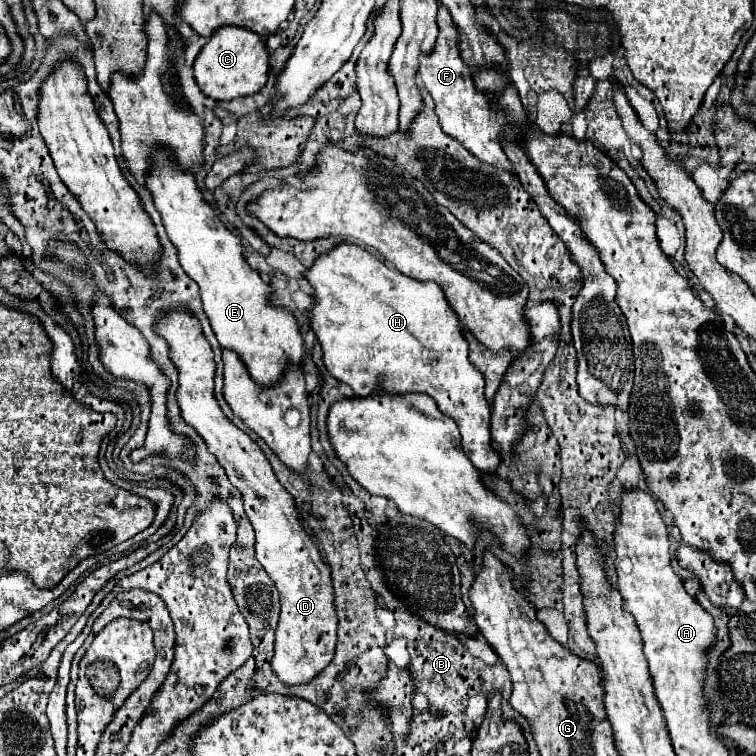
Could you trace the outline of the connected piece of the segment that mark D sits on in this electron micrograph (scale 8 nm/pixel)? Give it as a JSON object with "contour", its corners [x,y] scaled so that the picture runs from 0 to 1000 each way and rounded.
{"contour":[[[235,410],[214,418],[206,439],[225,455],[225,474],[238,492],[238,511],[233,521],[241,553],[270,579],[275,595],[288,606],[304,638],[320,651],[325,683],[339,701],[339,741],[370,783],[373,807],[365,828],[360,886],[381,907],[410,902],[437,878],[444,857],[447,820],[437,751],[429,743],[410,696],[405,696],[405,688],[394,680],[389,661],[368,638],[344,590],[315,563],[310,563],[291,542],[283,526],[283,468],[267,444],[262,423],[254,415]]]}

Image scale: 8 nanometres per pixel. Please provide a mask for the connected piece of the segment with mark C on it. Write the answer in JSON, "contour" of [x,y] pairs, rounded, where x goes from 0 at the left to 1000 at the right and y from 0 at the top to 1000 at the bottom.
{"contour":[[[315,34],[288,37],[257,79],[257,103],[265,119],[283,132],[310,132],[339,124],[354,103],[354,69],[349,53]]]}

